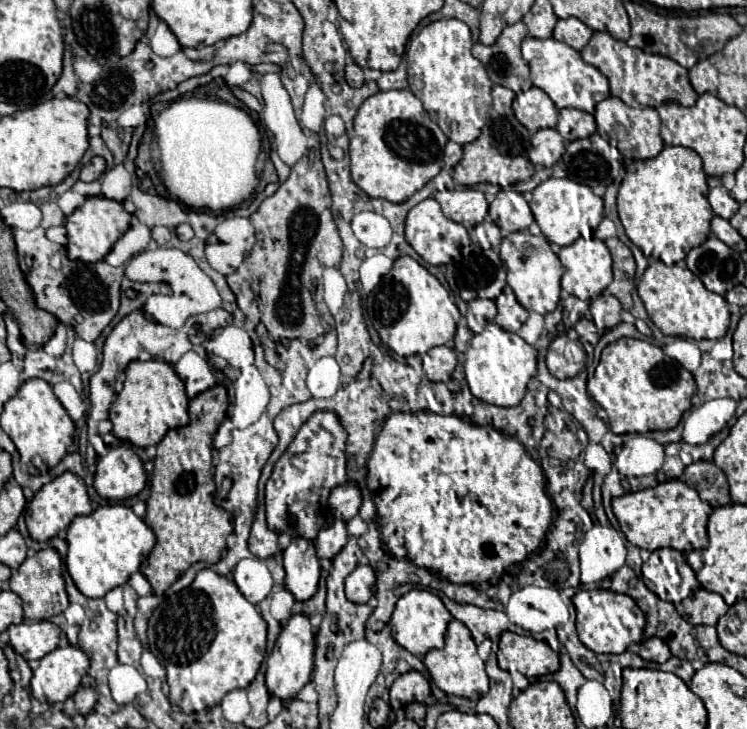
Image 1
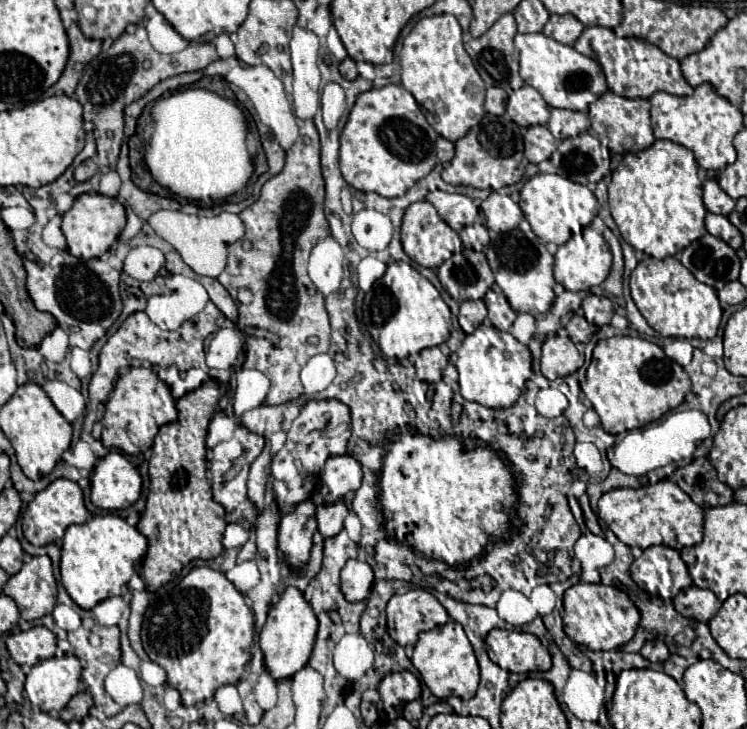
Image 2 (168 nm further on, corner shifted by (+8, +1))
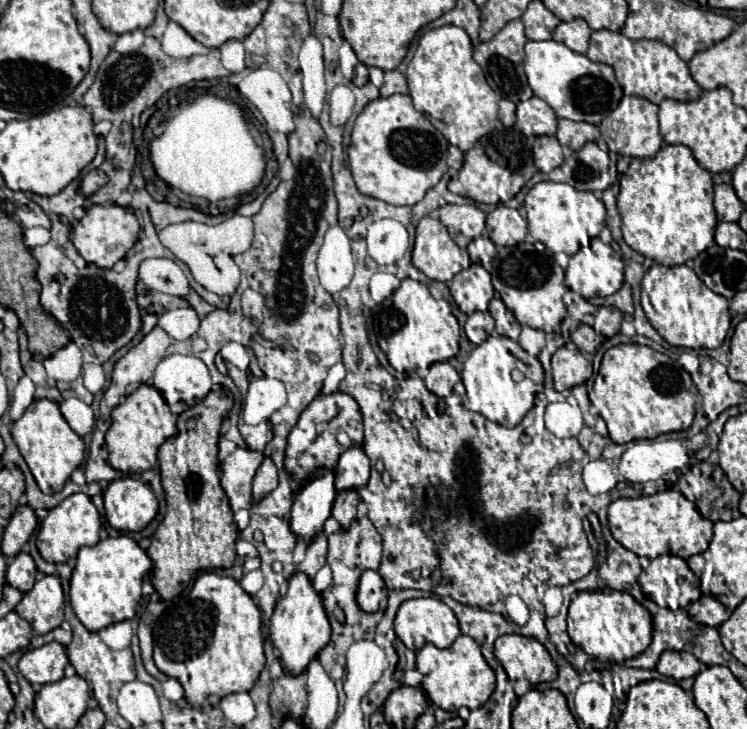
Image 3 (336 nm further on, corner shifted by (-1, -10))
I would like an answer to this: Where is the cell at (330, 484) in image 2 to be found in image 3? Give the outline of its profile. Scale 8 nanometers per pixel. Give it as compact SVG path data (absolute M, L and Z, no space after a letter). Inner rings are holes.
M356 444L342 452L338 466L334 468L336 476L336 490L350 490L360 488L370 478L370 460L362 448L362 444Z

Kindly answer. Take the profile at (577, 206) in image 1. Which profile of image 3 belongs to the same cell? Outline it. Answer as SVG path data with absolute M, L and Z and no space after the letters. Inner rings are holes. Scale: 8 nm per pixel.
M538 182L524 200L524 208L526 208L526 216L528 216L528 232L534 236L534 240L542 242L550 252L564 252L568 256L576 254L580 248L580 234L587 232L588 236L596 237L606 226L606 208L602 204L602 200L598 200L592 192L580 192L576 188L572 188L570 184L558 184L558 182Z

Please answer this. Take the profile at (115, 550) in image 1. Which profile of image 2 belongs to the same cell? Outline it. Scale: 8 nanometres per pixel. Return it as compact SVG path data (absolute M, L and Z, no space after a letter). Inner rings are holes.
M115 513L95 515L87 523L69 525L61 547L61 583L81 609L93 609L99 601L121 595L135 573L135 563L147 553L147 539L137 527L127 525Z

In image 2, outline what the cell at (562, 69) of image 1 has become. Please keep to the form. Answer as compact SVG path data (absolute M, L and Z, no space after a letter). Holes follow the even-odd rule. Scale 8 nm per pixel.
M519 33L515 37L515 47L519 51L519 73L523 81L535 87L549 107L587 111L587 107L607 91L607 81L599 63L577 53L571 45L563 45L543 33Z

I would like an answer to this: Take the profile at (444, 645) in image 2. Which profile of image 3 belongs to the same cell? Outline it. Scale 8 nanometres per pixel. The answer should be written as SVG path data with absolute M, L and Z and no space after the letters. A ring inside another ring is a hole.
M460 634L450 648L436 648L434 644L424 644L416 654L416 670L422 674L422 690L428 694L430 702L442 710L456 712L460 706L476 710L486 704L496 686L494 670L484 660L478 644Z

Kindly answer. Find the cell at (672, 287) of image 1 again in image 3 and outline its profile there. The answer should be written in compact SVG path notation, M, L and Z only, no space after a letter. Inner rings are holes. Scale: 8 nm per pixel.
M654 264L642 280L642 308L654 330L672 346L718 348L730 328L730 304L724 296L704 288L704 282L688 266Z

